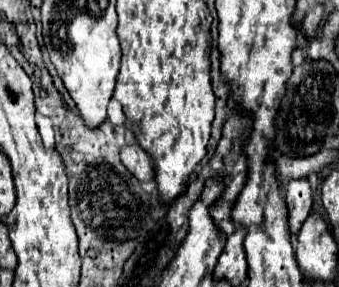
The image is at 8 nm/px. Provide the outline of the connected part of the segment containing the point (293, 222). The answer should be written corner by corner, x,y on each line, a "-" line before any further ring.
296,179
286,185
286,203
288,203
288,213
290,213
288,217
290,231
298,233
304,219
312,211
312,189
310,189
308,179

